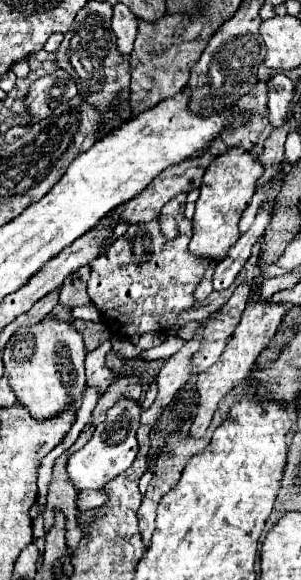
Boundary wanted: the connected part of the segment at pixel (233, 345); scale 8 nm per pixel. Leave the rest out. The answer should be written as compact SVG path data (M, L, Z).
M263 300L253 304L253 306L247 306L243 316L241 316L241 322L233 334L233 340L227 344L225 352L219 356L219 360L215 364L211 364L205 372L199 374L197 378L197 392L199 392L199 404L197 404L197 416L193 418L193 424L189 428L189 432L205 432L209 428L209 422L213 418L213 412L217 410L217 404L239 384L239 382L245 382L251 372L253 372L253 366L257 364L257 358L261 356L261 352L265 350L265 346L273 340L275 332L277 332L277 326L281 324L281 318L285 314L285 308L283 304L265 304Z

